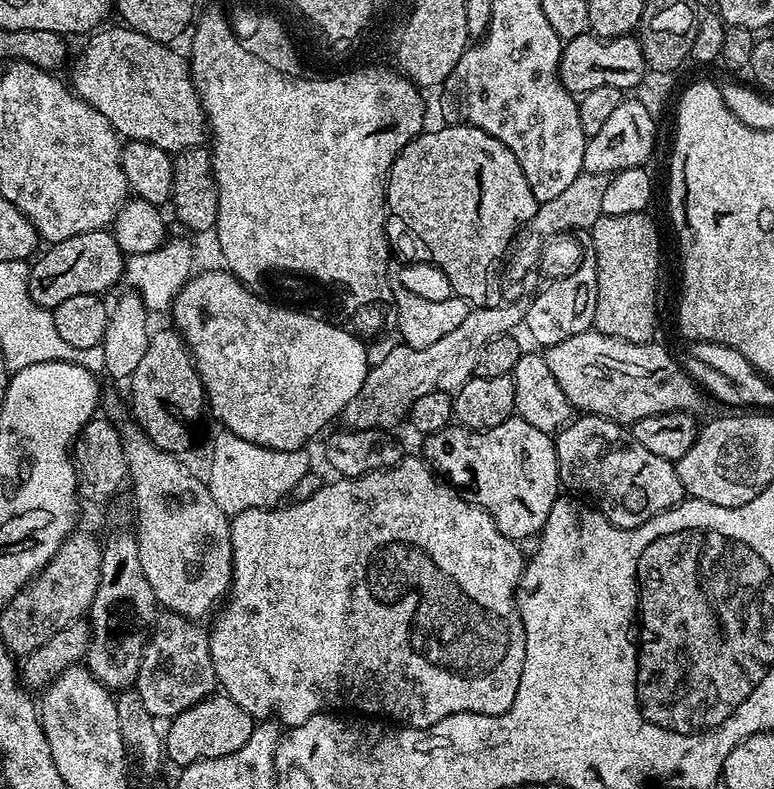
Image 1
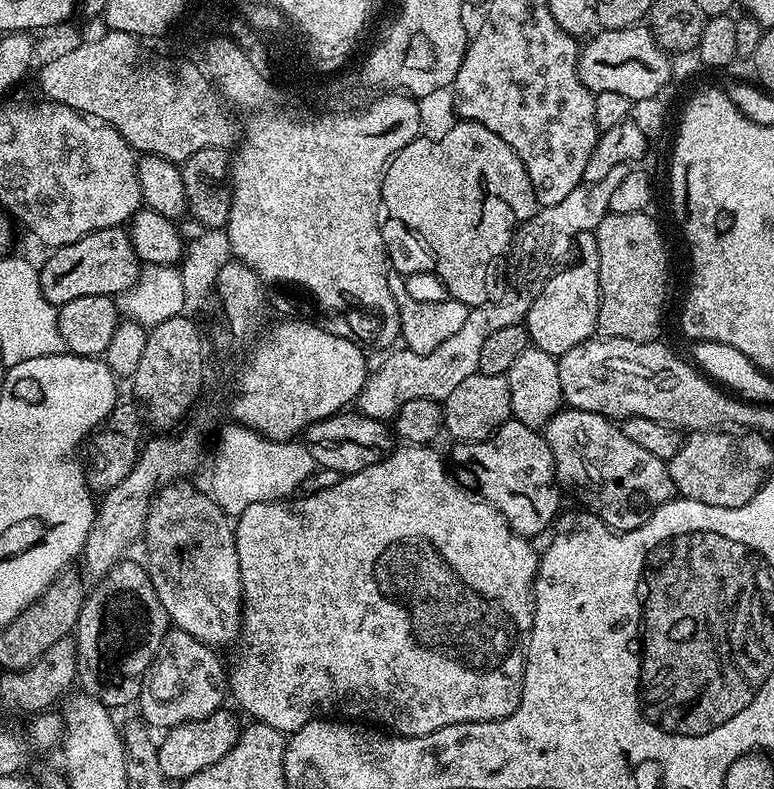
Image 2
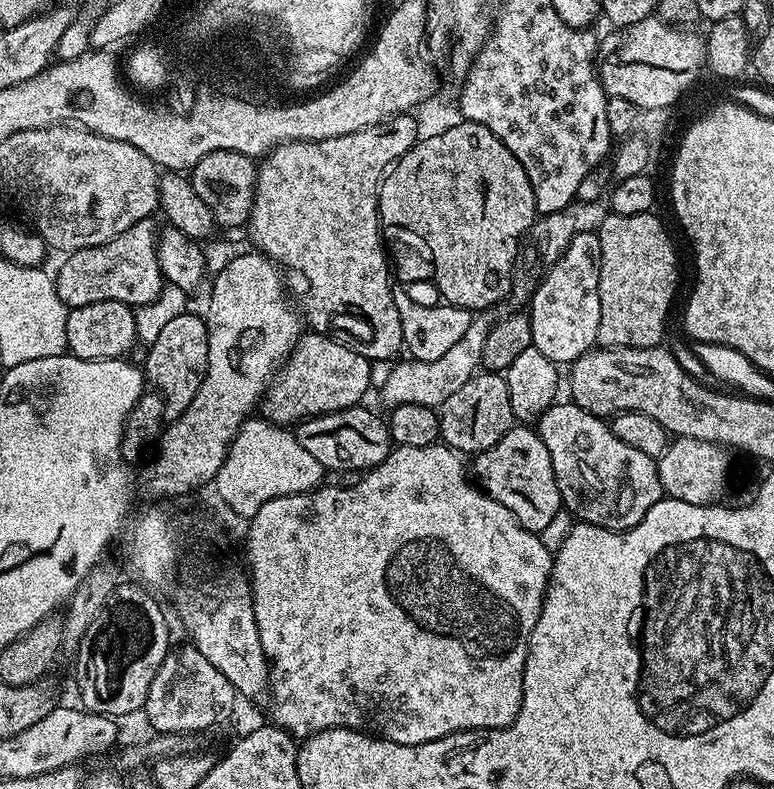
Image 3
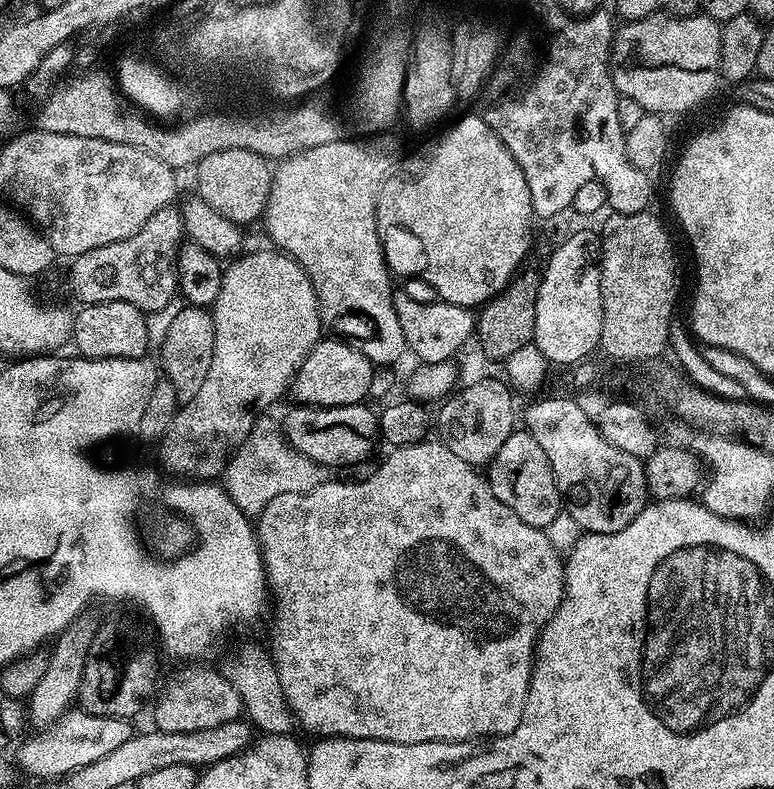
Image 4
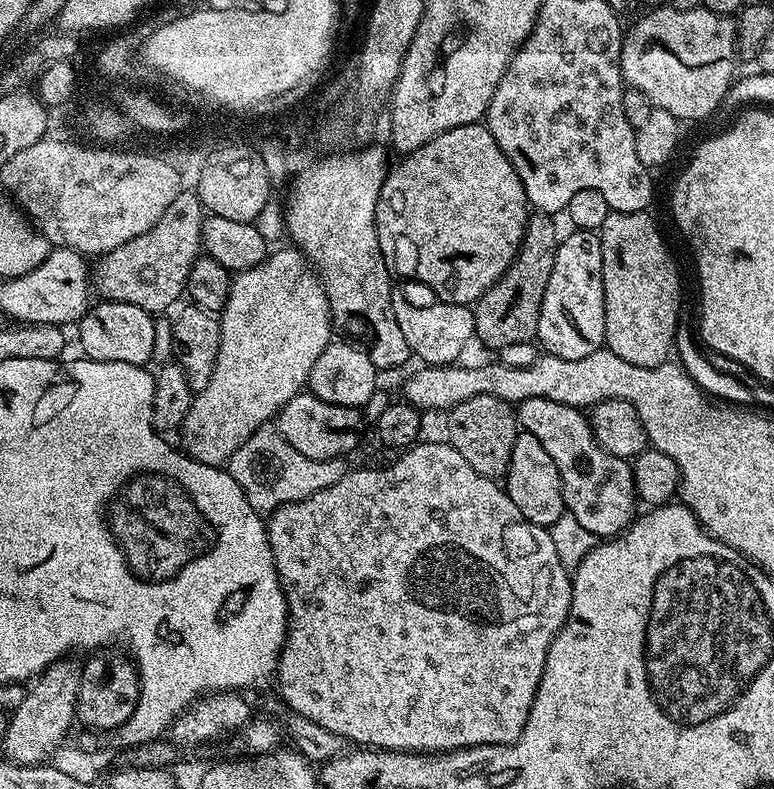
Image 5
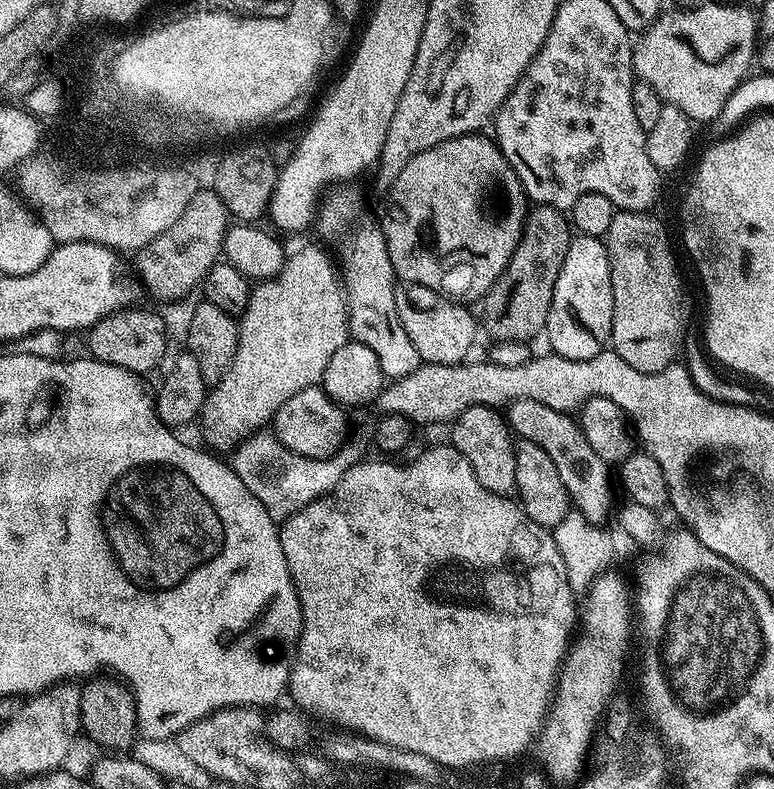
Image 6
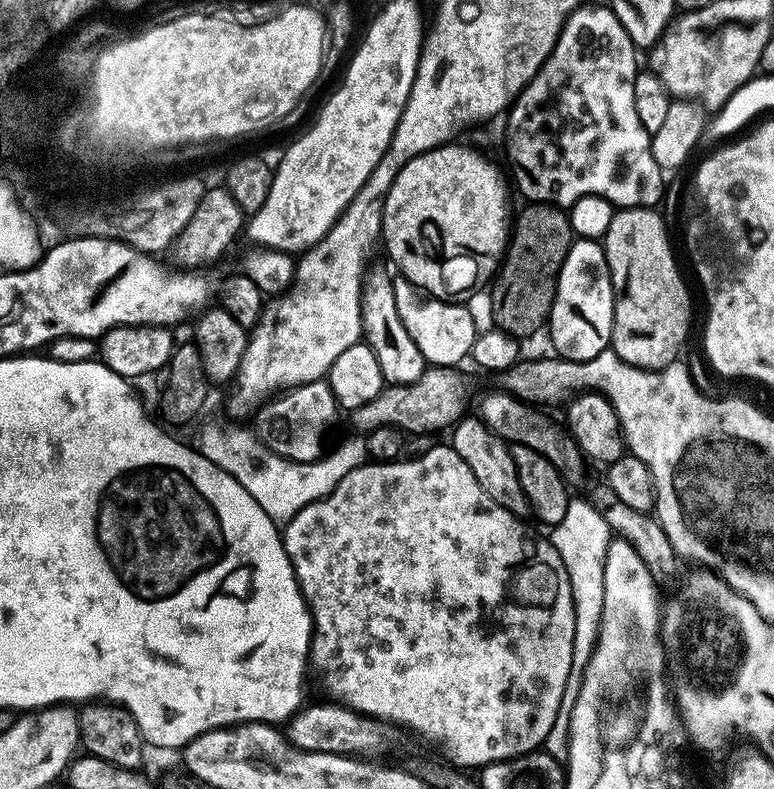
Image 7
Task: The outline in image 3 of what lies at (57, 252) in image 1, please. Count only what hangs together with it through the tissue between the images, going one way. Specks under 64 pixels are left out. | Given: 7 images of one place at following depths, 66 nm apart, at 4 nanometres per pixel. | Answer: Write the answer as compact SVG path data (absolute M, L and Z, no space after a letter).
M155 219L140 220L130 230L118 234L110 242L93 248L79 248L63 257L54 279L58 298L69 309L90 306L90 302L122 302L139 306L154 302L165 288L164 273L158 266L158 224Z

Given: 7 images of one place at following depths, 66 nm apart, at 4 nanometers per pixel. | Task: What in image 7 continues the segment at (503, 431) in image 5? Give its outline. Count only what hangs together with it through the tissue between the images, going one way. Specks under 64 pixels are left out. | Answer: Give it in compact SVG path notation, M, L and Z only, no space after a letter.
M468 414L457 420L450 435L452 435L450 447L458 454L462 454L462 460L470 466L470 470L474 470L474 478L478 478L478 486L482 486L482 490L486 490L486 494L490 494L490 498L494 498L494 502L506 506L514 515L521 518L527 517L530 505L522 490L518 470L514 466L509 441L503 440L476 414L472 414L472 416Z

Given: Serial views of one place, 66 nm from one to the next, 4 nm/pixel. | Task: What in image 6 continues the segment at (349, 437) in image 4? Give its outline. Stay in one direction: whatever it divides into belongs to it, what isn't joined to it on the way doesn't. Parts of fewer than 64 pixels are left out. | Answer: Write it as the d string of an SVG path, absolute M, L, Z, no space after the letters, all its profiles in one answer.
M313 386L294 394L294 398L290 398L276 411L274 434L280 439L282 446L294 450L294 454L302 454L311 460L325 460L335 452L340 451L349 439L350 426L348 428L348 416L344 412L347 411L337 404L335 400L331 400L324 392L323 387Z

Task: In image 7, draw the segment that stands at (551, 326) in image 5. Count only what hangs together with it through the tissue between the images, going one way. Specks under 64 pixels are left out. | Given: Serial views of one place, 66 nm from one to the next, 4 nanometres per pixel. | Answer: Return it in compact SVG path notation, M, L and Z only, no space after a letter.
M573 239L570 250L566 254L566 262L562 262L562 270L558 274L556 297L548 315L546 333L556 347L555 355L565 360L589 360L598 358L598 354L609 351L612 343L612 327L614 326L614 290L610 270L606 262L604 245L598 240Z

